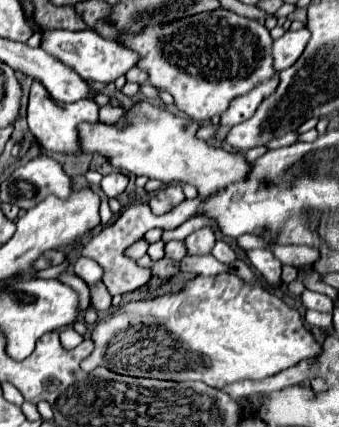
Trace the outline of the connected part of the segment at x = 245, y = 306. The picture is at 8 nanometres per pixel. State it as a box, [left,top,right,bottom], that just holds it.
[81,273,321,389]

